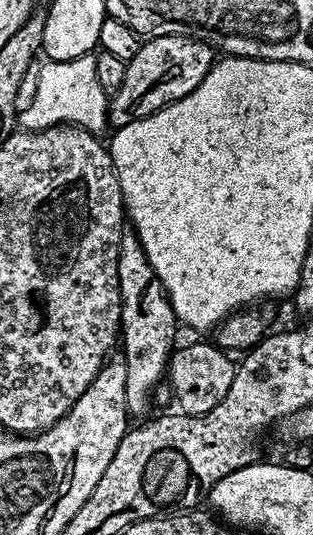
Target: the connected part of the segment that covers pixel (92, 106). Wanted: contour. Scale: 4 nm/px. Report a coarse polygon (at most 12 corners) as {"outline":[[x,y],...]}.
{"outline":[[96,54],[40,64],[24,130],[101,133],[110,96]]}

